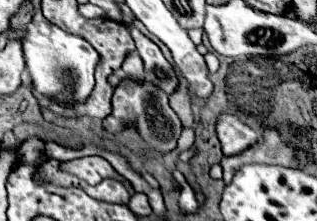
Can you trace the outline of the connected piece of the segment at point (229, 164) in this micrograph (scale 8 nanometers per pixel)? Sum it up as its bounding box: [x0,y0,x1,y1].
[223,131,297,185]

